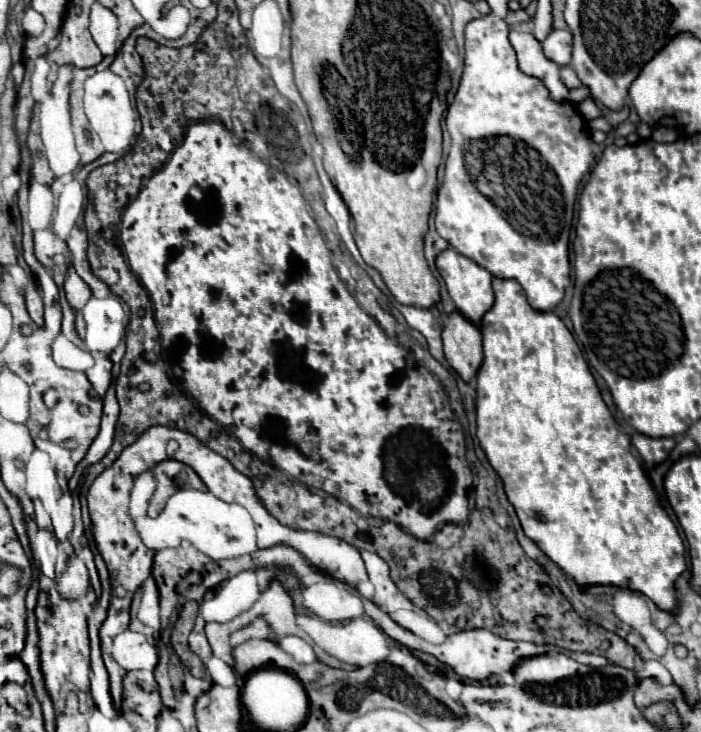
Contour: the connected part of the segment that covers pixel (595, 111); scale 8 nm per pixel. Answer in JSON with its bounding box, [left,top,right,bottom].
[578,99,603,121]

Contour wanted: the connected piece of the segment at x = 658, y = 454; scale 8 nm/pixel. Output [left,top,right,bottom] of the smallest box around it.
[631,432,675,468]

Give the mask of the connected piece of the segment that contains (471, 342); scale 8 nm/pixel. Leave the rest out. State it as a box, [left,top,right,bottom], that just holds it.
[443,310,483,382]

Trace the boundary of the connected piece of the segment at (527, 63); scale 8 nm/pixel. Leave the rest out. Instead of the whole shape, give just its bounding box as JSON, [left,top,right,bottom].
[509,28,569,100]

